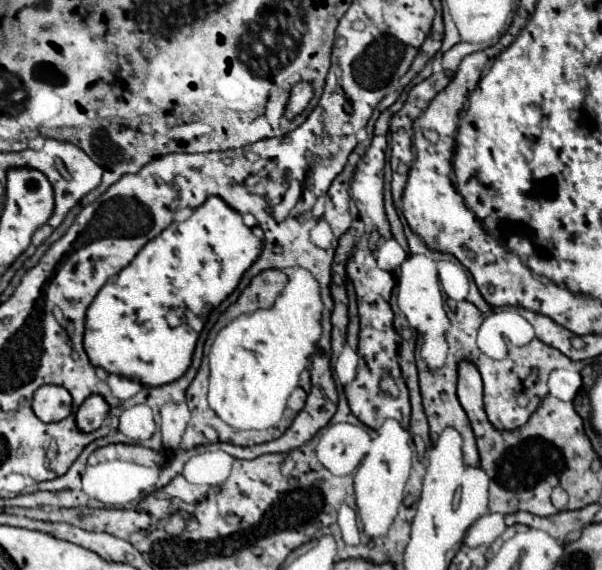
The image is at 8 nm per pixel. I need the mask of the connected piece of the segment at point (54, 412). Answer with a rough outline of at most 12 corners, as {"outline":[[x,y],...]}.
{"outline":[[42,385],[34,413],[56,423],[72,413],[72,397],[60,385]]}

